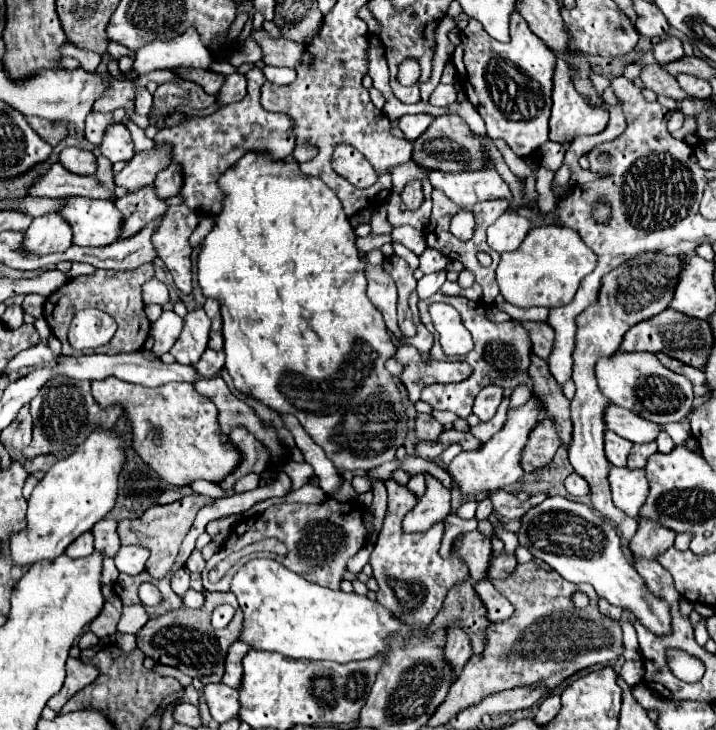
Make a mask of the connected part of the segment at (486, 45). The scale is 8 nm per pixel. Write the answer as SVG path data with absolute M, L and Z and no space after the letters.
M518 12L512 14L510 42L506 44L490 38L478 20L468 22L460 40L462 52L452 54L452 64L458 70L458 82L484 120L488 136L502 138L520 158L534 154L548 140L556 56L532 34Z

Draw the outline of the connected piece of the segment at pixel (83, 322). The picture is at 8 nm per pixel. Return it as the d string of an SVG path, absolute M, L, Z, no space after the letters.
M88 308L76 314L68 330L68 342L74 350L94 350L108 344L117 330L115 320L96 308Z

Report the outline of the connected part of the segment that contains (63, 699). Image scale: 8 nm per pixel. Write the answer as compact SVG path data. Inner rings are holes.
M68 658L68 662L66 662L66 682L64 682L62 690L54 698L50 698L48 706L54 712L60 712L62 706L70 700L70 696L74 696L78 690L82 690L84 686L88 686L96 678L98 678L98 668L96 666L84 664L78 658Z

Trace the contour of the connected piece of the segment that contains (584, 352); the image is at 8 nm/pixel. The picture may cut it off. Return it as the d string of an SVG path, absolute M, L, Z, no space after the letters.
M642 252L626 260L622 266L614 268L610 274L606 274L602 278L598 300L576 318L578 334L576 334L576 350L574 350L574 372L572 372L572 380L576 384L576 396L570 406L574 434L572 434L572 444L568 448L568 458L574 470L590 484L592 506L602 516L612 520L618 526L622 538L626 540L634 536L636 520L622 514L622 510L614 506L610 496L610 484L608 484L610 462L606 460L606 454L604 454L604 432L606 432L604 414L606 414L606 408L610 406L610 400L598 388L594 366L600 358L610 358L618 352L624 334L634 324L646 318L652 318L670 306L680 272L682 272L680 256L666 256L660 252Z

